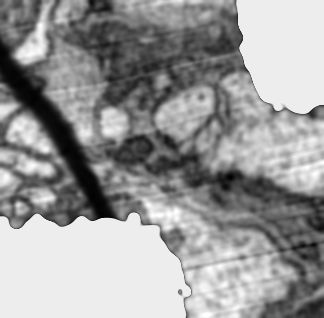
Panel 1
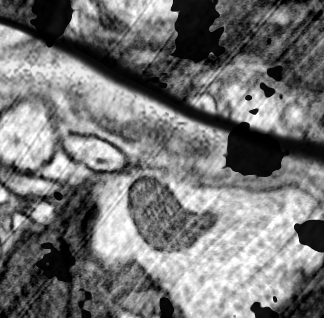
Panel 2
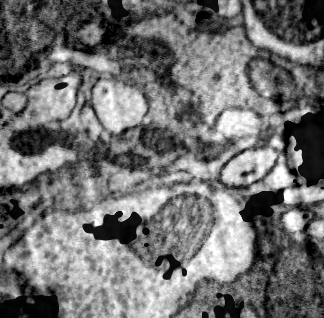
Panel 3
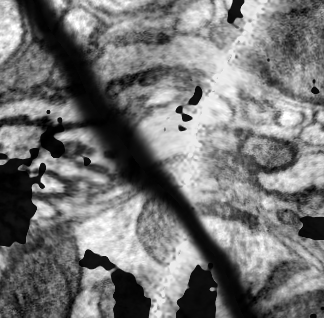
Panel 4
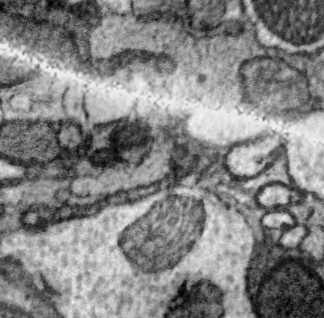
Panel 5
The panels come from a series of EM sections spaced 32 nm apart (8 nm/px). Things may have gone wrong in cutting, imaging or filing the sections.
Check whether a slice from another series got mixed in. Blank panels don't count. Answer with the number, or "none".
none

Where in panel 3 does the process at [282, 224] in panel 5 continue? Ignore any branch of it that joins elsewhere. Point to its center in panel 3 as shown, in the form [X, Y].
[294, 220]

